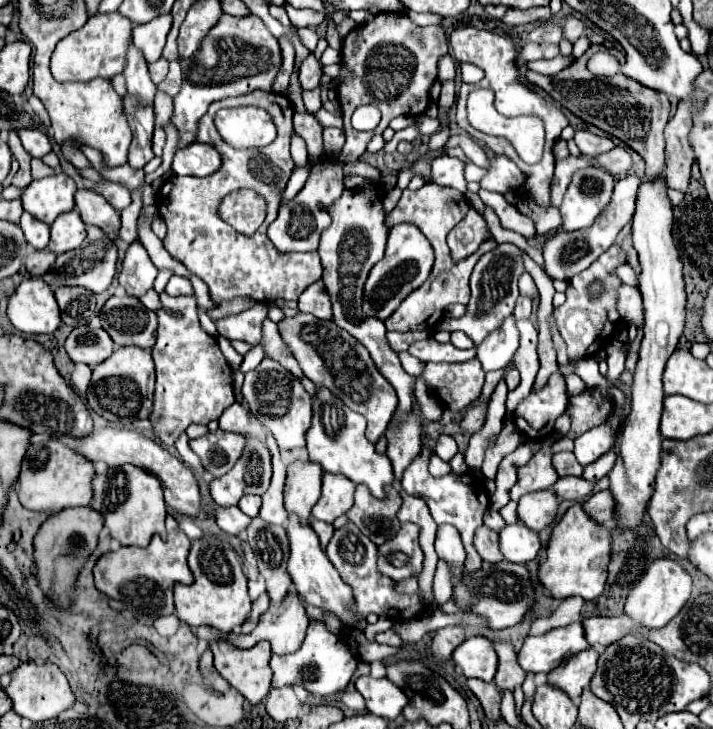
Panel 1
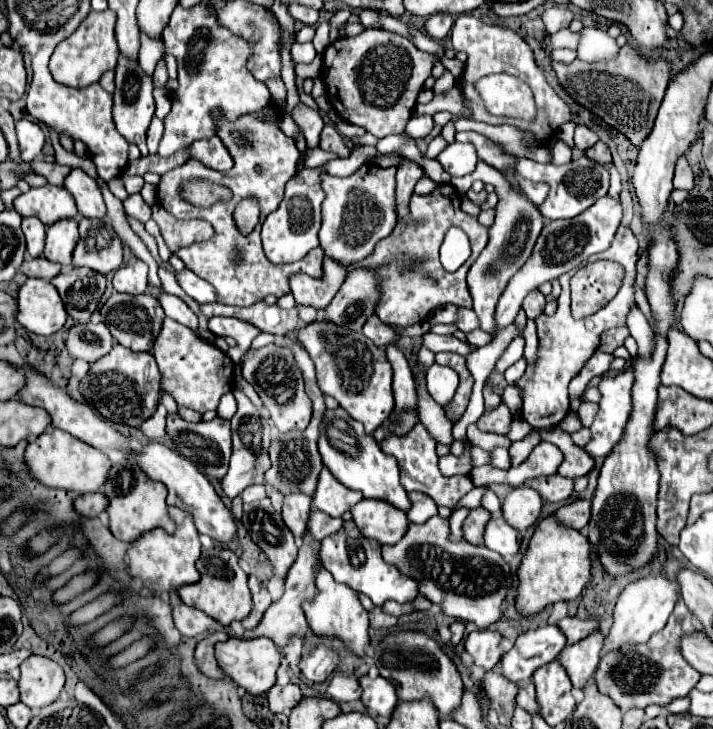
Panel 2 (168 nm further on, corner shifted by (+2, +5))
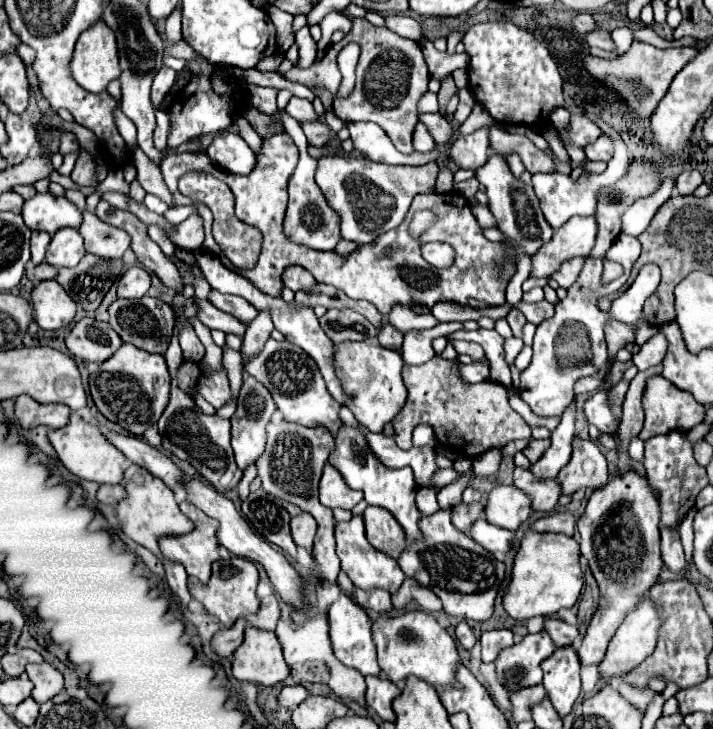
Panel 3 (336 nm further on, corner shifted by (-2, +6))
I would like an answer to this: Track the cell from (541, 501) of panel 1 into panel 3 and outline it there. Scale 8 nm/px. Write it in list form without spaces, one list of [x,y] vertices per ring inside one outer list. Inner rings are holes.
[[[496,486],[488,496],[486,518],[500,528],[518,530],[532,514],[532,498],[516,486]]]

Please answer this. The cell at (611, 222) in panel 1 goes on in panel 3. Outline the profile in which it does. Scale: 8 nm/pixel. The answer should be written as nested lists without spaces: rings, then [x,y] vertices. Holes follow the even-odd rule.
[[[574,216],[532,256],[530,278],[550,278],[566,260],[588,258],[598,234],[596,216]]]

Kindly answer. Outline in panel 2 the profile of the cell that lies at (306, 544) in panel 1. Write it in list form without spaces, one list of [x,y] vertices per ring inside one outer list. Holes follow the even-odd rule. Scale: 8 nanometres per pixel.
[[[322,565],[318,567],[318,573],[316,573],[316,587],[318,587],[318,595],[314,597],[312,603],[304,605],[308,623],[310,623],[310,629],[314,631],[314,635],[338,639],[346,645],[346,649],[350,653],[354,653],[358,657],[364,657],[366,647],[370,645],[370,639],[368,639],[368,613],[358,603],[356,591],[352,591],[344,583],[336,583],[334,577]]]

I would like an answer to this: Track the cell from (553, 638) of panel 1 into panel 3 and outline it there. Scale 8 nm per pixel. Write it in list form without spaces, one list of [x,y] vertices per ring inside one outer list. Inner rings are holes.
[[[546,630],[538,634],[526,634],[520,644],[506,648],[496,658],[496,674],[498,680],[506,686],[506,690],[520,690],[522,686],[542,684],[542,674],[538,670],[540,662],[552,656],[556,644],[552,642]]]

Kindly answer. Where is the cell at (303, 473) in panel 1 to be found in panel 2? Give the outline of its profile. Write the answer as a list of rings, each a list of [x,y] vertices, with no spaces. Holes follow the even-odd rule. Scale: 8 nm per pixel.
[[[292,493],[292,495],[284,497],[282,519],[294,537],[302,537],[308,529],[306,523],[308,523],[308,515],[310,515],[310,501],[312,501],[312,497],[308,497],[304,493]]]

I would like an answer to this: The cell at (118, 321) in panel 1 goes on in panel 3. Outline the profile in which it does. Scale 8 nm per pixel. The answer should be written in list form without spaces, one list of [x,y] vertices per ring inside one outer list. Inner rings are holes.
[[[144,296],[140,300],[118,298],[110,304],[108,312],[110,312],[108,324],[112,326],[112,330],[118,332],[118,336],[124,342],[130,342],[136,348],[146,350],[146,352],[158,352],[158,354],[166,352],[170,338],[172,338],[172,332],[174,332],[174,310],[166,302],[152,298],[152,296]]]

